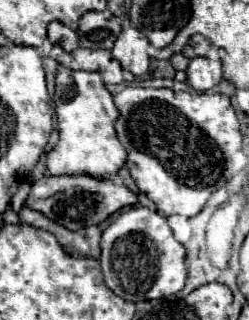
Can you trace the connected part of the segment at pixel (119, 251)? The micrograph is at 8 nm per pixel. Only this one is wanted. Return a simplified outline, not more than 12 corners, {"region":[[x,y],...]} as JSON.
{"region":[[148,207],[102,233],[106,285],[126,301],[186,283],[186,249]]}

